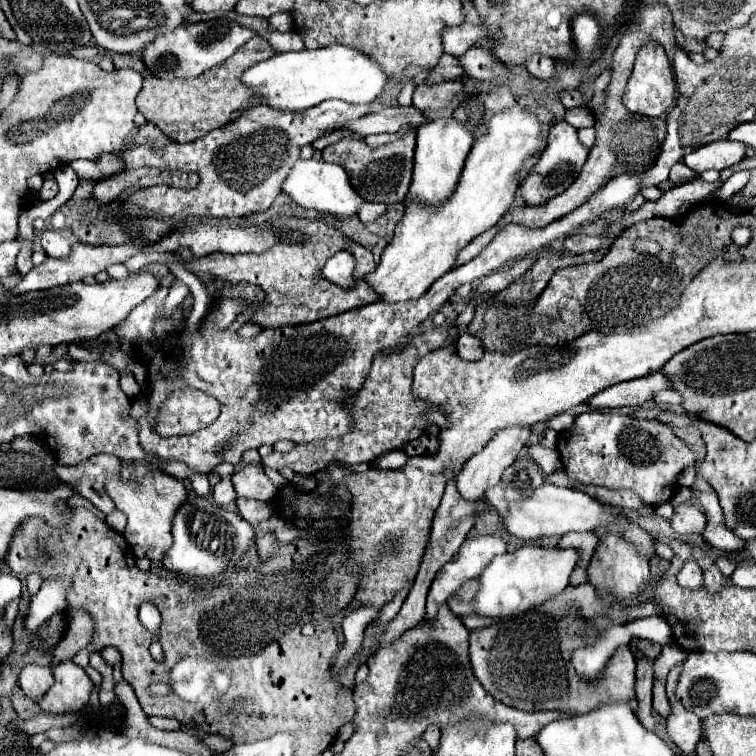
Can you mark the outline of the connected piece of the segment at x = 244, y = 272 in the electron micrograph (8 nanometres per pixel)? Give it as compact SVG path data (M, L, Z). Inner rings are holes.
M277 217L273 219L277 227L283 229L293 229L301 231L305 235L305 241L301 245L287 245L287 243L277 243L265 253L239 253L239 255L227 255L227 253L211 253L207 257L195 259L193 267L197 271L211 273L217 279L229 281L229 283L255 283L261 289L265 289L265 305L253 315L253 323L259 323L261 327L283 327L283 325L303 325L303 323L313 323L325 317L333 317L339 313L345 313L349 309L367 305L367 303L377 303L379 295L373 291L373 287L367 285L365 275L375 271L375 261L371 251L365 247L353 243L351 239L345 239L339 229L329 227L321 221L307 221L307 219L295 219L295 217ZM341 249L351 249L357 267L355 273L361 273L357 279L357 285L351 291L343 291L335 287L333 283L315 279L325 265L325 261L331 257L331 251L341 251Z

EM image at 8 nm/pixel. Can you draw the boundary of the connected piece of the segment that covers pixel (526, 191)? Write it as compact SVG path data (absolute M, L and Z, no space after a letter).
M565 121L555 123L551 127L551 133L549 133L547 149L541 153L537 165L533 167L533 171L521 183L521 197L523 197L525 205L527 207L537 207L537 205L547 203L549 199L561 195L565 191L565 181L567 181L567 187L569 187L577 179L577 175L581 173L581 167L583 167L585 159L587 159L587 149L579 143L577 129L571 127Z

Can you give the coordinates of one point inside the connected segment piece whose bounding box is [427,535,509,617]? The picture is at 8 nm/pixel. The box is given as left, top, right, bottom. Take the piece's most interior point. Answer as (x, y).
(475, 554)

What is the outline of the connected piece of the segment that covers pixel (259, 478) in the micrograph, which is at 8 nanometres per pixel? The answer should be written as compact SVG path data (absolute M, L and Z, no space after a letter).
M245 465L231 477L239 497L268 502L277 495L278 488L263 473L263 467Z

